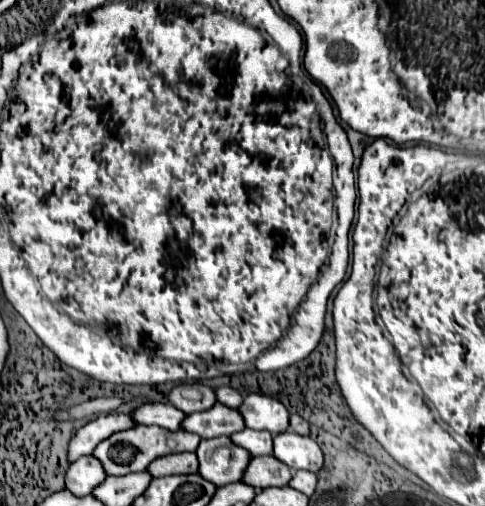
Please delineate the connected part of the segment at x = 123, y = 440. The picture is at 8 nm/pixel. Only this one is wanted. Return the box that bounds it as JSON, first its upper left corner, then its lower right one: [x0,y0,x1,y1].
[94,425,200,475]

